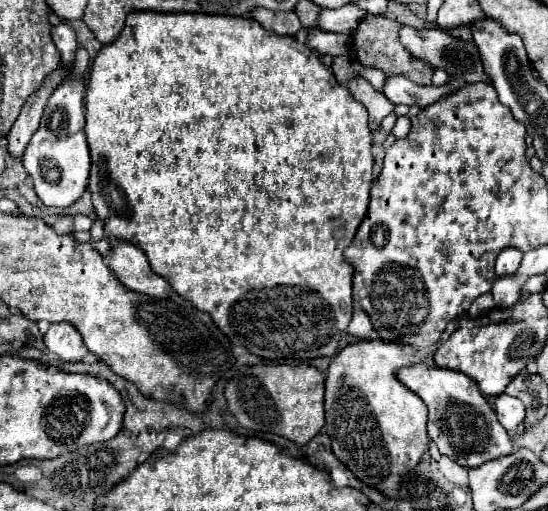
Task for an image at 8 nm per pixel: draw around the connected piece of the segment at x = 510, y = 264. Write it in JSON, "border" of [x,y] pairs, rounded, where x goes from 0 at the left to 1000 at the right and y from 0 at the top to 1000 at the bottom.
{"border":[[[940,485],[918,489],[918,493],[911,497],[911,505],[907,505],[903,536],[907,536],[907,540],[932,540],[932,536],[940,536],[940,528],[943,528],[947,517],[951,517],[951,505],[954,505],[954,497],[951,497],[947,489],[940,489]]]}

